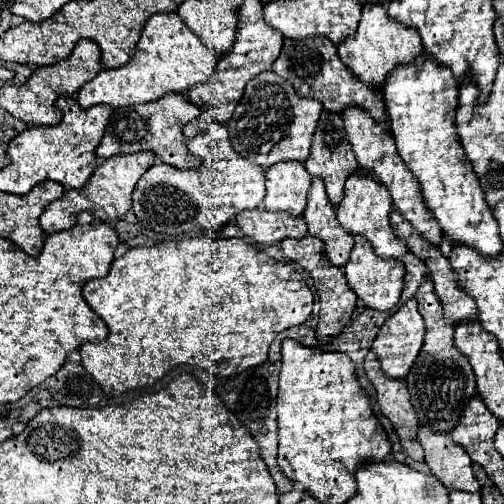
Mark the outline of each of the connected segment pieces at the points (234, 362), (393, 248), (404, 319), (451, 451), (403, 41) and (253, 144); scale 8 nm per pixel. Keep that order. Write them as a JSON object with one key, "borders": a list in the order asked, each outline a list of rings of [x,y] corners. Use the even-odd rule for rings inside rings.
{"borders":[[[[210,236],[162,242],[150,248],[130,248],[122,258],[112,262],[108,276],[86,282],[82,292],[90,308],[110,330],[106,340],[80,346],[82,366],[100,382],[104,392],[112,396],[150,386],[182,364],[208,364],[208,368],[222,378],[232,378],[242,370],[260,366],[268,358],[272,340],[282,330],[306,322],[314,304],[308,280],[296,264],[278,262],[240,238],[224,240]]],[[[356,172],[346,180],[346,192],[344,200],[336,208],[336,218],[342,228],[346,228],[350,234],[360,234],[364,236],[370,244],[372,250],[378,258],[382,260],[402,260],[404,254],[408,252],[406,244],[398,240],[390,228],[390,212],[392,212],[392,200],[384,184],[374,182],[372,176],[366,176],[366,172]]],[[[408,300],[406,304],[402,304],[380,328],[374,344],[372,344],[372,352],[378,356],[378,362],[382,366],[382,372],[388,376],[388,378],[394,378],[394,380],[402,380],[408,370],[412,368],[420,348],[422,348],[422,342],[424,342],[424,320],[416,308],[416,300]]],[[[420,428],[418,440],[424,448],[424,460],[430,472],[448,488],[462,492],[480,492],[480,484],[472,472],[470,456],[448,436]]],[[[366,4],[362,8],[362,18],[360,18],[356,36],[352,40],[338,44],[338,56],[344,62],[344,66],[350,68],[352,74],[360,82],[364,82],[368,86],[372,84],[372,88],[382,94],[386,76],[390,76],[390,72],[394,72],[400,66],[414,64],[422,56],[422,42],[414,28],[394,24],[388,18],[386,8],[382,8],[378,4]]],[[[268,70],[250,80],[240,104],[226,122],[226,130],[230,132],[232,148],[242,158],[268,170],[278,162],[304,162],[310,156],[310,144],[320,112],[322,104],[318,104],[318,100],[298,98],[286,80]]]]}

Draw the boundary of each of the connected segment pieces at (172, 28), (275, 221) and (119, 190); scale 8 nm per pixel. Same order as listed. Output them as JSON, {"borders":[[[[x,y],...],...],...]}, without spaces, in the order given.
{"borders":[[[[154,14],[136,44],[132,60],[114,70],[102,70],[94,80],[86,82],[78,92],[78,104],[90,108],[94,104],[108,104],[112,108],[154,102],[170,92],[186,94],[192,86],[210,78],[216,68],[216,54],[178,18],[172,14]]],[[[264,208],[246,210],[236,216],[236,224],[244,236],[258,246],[274,246],[284,238],[302,240],[306,236],[306,222],[302,216],[288,216],[286,212],[268,212]]],[[[134,152],[134,154],[124,154],[124,156],[114,156],[110,160],[104,160],[92,174],[92,178],[82,186],[80,190],[66,190],[62,198],[52,202],[48,210],[40,216],[40,226],[46,234],[54,234],[60,230],[68,230],[76,224],[76,216],[84,210],[92,212],[94,218],[106,224],[114,224],[124,218],[124,214],[132,206],[132,190],[140,176],[154,164],[154,154],[152,152]]]]}

